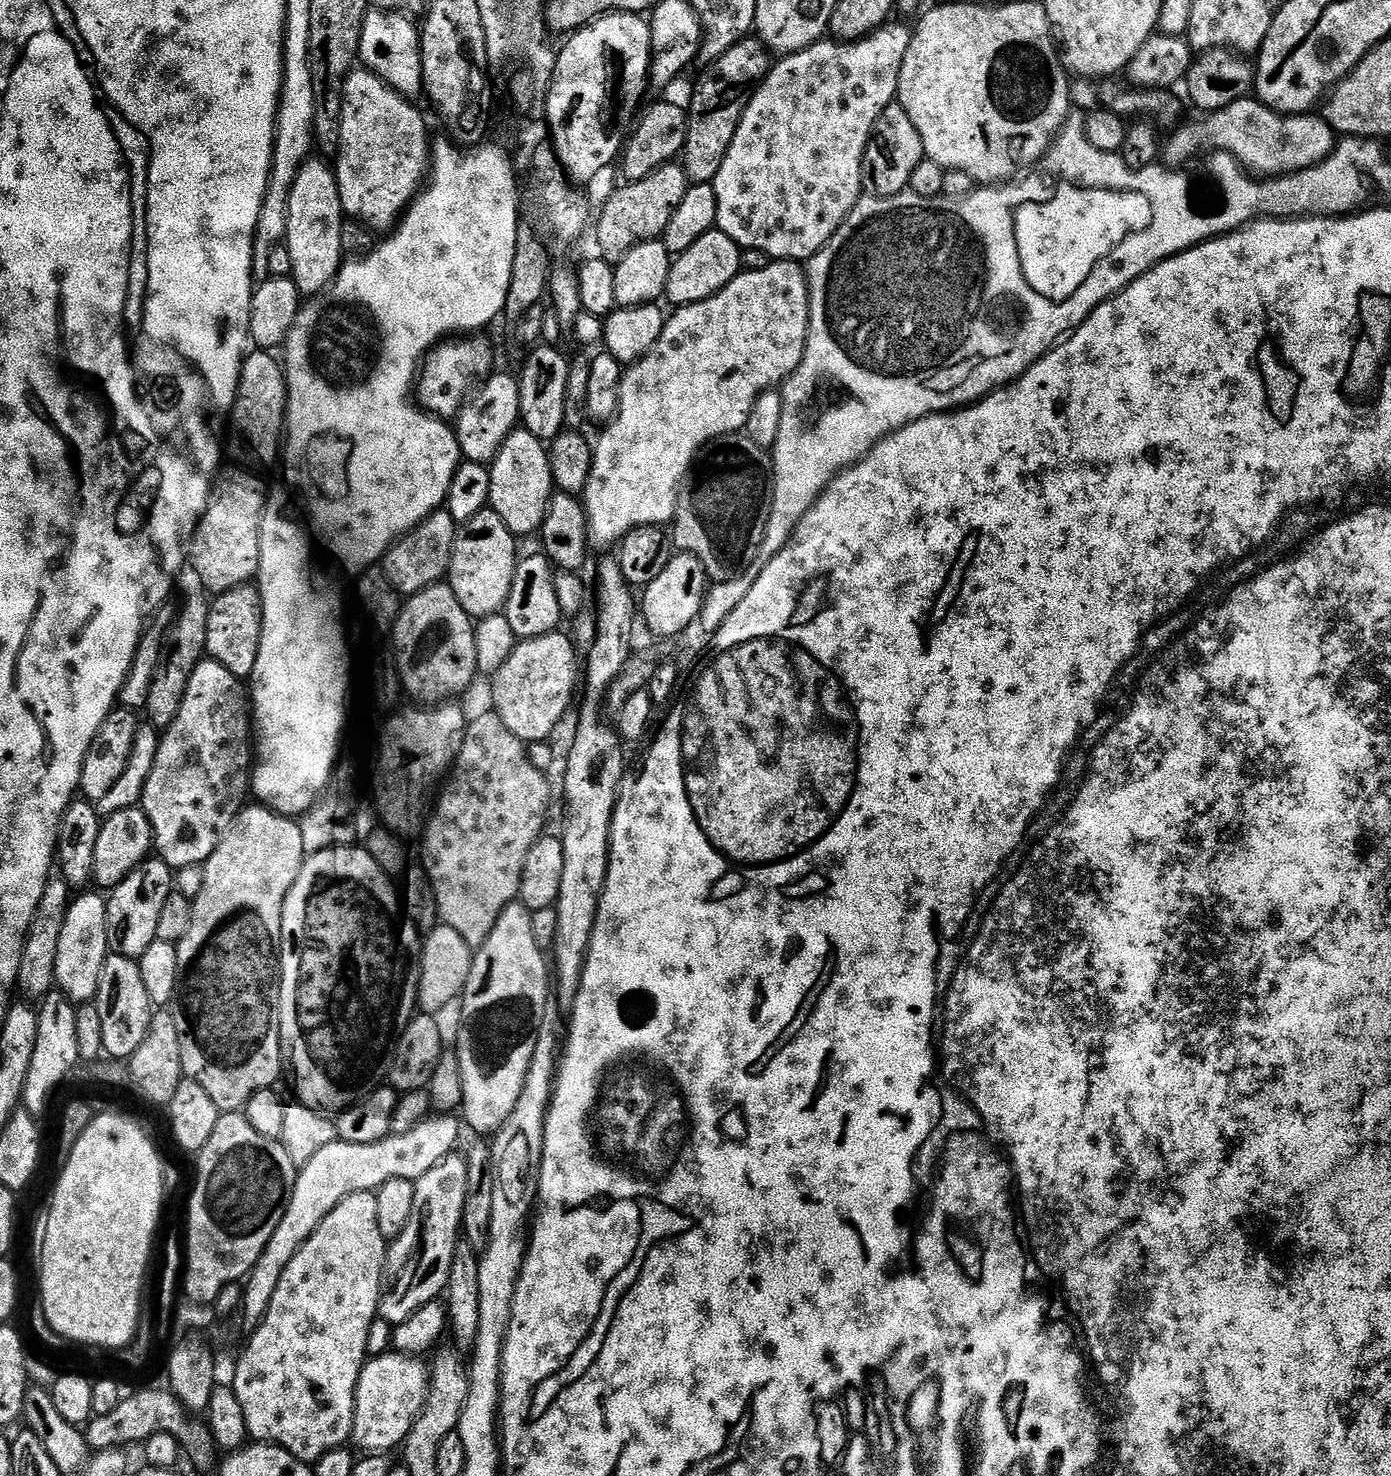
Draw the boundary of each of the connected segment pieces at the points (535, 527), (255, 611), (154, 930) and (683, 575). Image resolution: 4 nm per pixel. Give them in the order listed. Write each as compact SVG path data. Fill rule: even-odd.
M527 430L512 431L501 446L495 460L490 464L490 471L492 473L490 494L488 495L490 507L504 519L509 530L517 537L523 538L523 536L530 535L531 532L539 533L544 524L544 519L547 518L548 504L551 502L554 493L552 461L545 441L539 440Z
M249 582L219 593L209 605L210 618L206 624L207 655L217 660L230 674L241 678L251 677L254 662L258 662L258 646L262 638L264 611L260 589Z
M149 858L135 868L120 884L111 889L107 897L108 938L111 947L121 956L139 958L150 950L158 934L158 922L162 919L162 906L174 890L174 869L166 861Z
M677 551L672 561L650 582L642 592L642 620L656 636L676 636L679 632L688 632L698 620L705 596L710 589L708 569L699 556L691 552Z

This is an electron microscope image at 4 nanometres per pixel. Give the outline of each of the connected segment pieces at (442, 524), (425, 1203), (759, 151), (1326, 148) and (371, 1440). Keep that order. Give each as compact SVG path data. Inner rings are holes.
M446 510L433 512L388 549L382 560L382 571L387 576L388 583L405 597L429 588L431 584L441 583L447 577L448 567L452 564L457 531L458 522L450 513Z
M450 1155L442 1162L438 1162L434 1170L426 1170L426 1174L422 1174L422 1178L418 1178L414 1183L417 1205L421 1209L424 1207L422 1251L418 1256L419 1275L420 1272L424 1276L432 1276L435 1272L447 1273L449 1264L454 1258L456 1243L462 1236L468 1185L468 1161L463 1155Z
M889 22L877 32L872 32L864 40L851 42L837 42L832 38L824 38L812 44L809 48L803 48L800 52L793 52L777 59L771 67L771 71L764 77L762 83L756 88L749 105L744 109L734 140L726 152L721 169L718 170L716 179L712 181L714 190L718 194L718 218L715 227L725 232L741 249L753 248L756 252L765 252L769 261L795 260L807 262L823 250L828 239L835 232L845 227L844 219L853 215L852 207L862 195L864 182L864 155L868 149L868 139L872 136L874 126L882 114L882 110L896 100L898 90L898 78L902 70L902 58L906 58L906 50L910 50L913 29L904 24Z
M1255 98L1236 100L1224 109L1207 113L1203 119L1193 124L1181 123L1169 140L1167 137L1162 156L1164 152L1163 163L1169 169L1183 169L1183 164L1190 163L1199 154L1200 148L1212 148L1235 156L1249 173L1257 177L1287 176L1321 164L1338 143L1337 133L1319 115L1286 116L1283 112L1267 108Z
M388 1350L385 1356L373 1355L367 1361L358 1378L356 1387L356 1409L352 1415L352 1438L351 1443L357 1444L364 1454L388 1454L391 1448L399 1449L404 1440L410 1434L414 1422L420 1416L424 1403L428 1397L428 1386L430 1383L430 1372L423 1364L423 1359L406 1356L402 1352Z

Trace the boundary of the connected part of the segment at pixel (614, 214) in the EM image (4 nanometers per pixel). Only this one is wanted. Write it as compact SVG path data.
M673 162L654 170L654 174L646 178L625 183L623 186L625 188L618 189L605 202L601 212L599 209L598 219L594 224L596 244L600 247L599 259L613 266L626 258L626 254L630 254L634 246L663 237L666 226L670 226L670 218L674 218L675 212L682 206L682 198L685 198L688 192L690 181L683 167Z

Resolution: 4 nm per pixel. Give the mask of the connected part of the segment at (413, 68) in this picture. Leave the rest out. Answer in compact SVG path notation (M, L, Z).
M369 11L362 32L359 59L362 64L364 60L365 69L381 76L395 92L402 96L416 98L416 95L426 88L424 78L426 61L422 51L421 29L412 20L415 19L399 11Z

